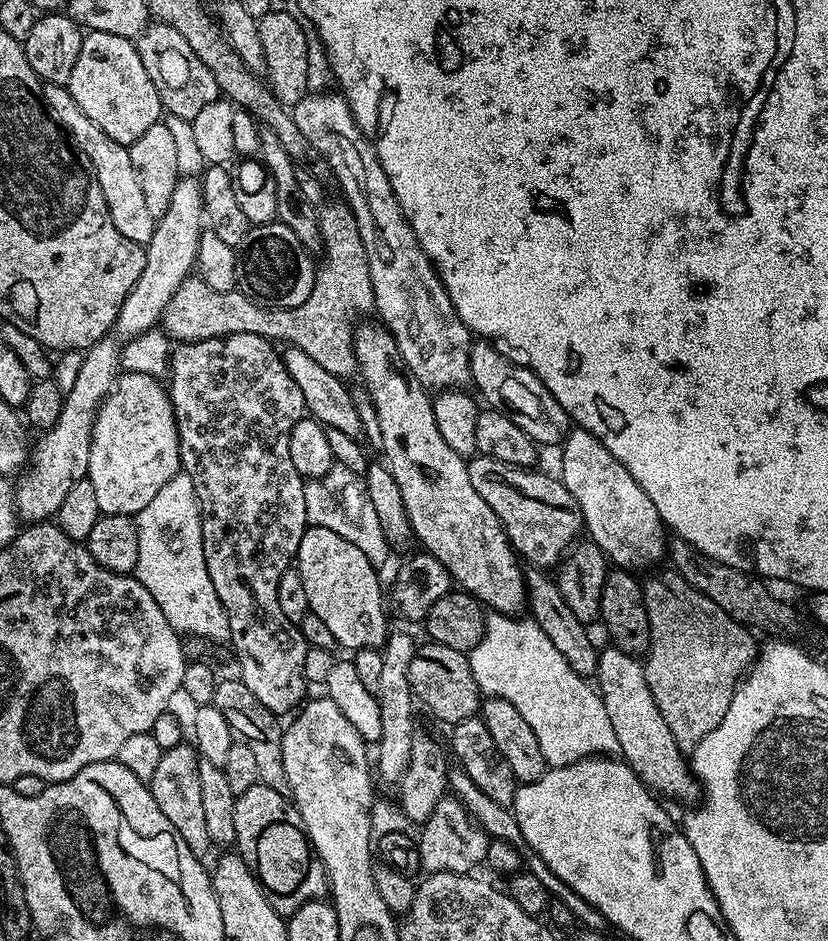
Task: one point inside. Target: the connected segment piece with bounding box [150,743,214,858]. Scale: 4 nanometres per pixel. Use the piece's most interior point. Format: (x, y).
(176, 791)

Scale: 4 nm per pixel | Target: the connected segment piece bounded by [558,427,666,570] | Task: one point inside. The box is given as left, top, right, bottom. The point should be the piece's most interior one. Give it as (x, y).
(618, 514)

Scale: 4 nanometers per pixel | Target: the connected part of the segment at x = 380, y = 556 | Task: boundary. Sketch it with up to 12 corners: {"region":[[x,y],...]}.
{"region":[[350,470],[308,480],[311,527],[342,534],[374,565],[390,545]]}

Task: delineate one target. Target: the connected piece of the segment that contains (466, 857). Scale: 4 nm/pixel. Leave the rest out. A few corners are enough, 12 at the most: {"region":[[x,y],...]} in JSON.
{"region":[[445,798],[419,829],[425,873],[476,870],[490,837]]}

